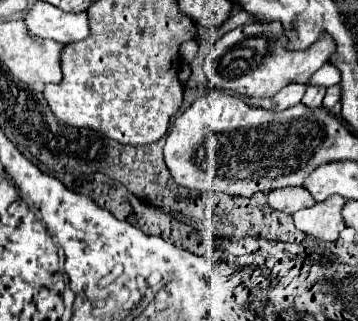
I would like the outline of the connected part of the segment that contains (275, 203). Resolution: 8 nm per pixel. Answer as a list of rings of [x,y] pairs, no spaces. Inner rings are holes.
[[[281,188],[267,194],[269,206],[273,210],[281,210],[287,214],[293,214],[301,208],[309,208],[315,204],[315,198],[307,194],[305,188]]]

